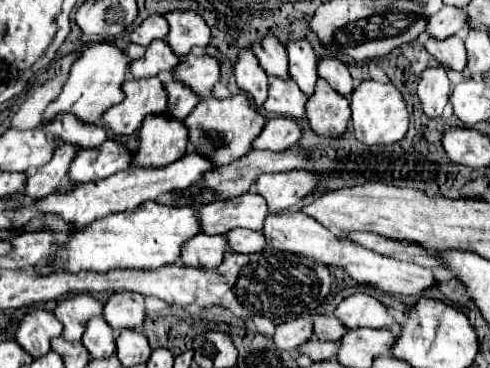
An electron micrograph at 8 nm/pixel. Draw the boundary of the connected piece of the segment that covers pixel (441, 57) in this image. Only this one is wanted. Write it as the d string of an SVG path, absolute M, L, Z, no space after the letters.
M452 35L450 39L444 39L444 41L436 41L436 39L426 37L424 39L424 47L438 61L440 67L464 73L468 59L466 59L464 41L460 37Z

